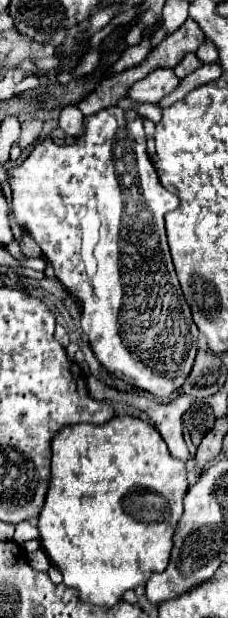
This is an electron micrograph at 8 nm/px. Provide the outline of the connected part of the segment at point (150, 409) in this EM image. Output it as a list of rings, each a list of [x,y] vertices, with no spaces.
[[[118,393],[118,399],[134,405],[136,409],[140,409],[148,415],[148,419],[154,423],[154,427],[158,429],[158,433],[162,435],[170,453],[176,459],[186,461],[190,457],[186,443],[184,443],[184,433],[180,431],[180,419],[182,419],[184,411],[194,403],[194,397],[182,393],[172,403],[156,403],[156,401],[146,399],[146,397]]]

